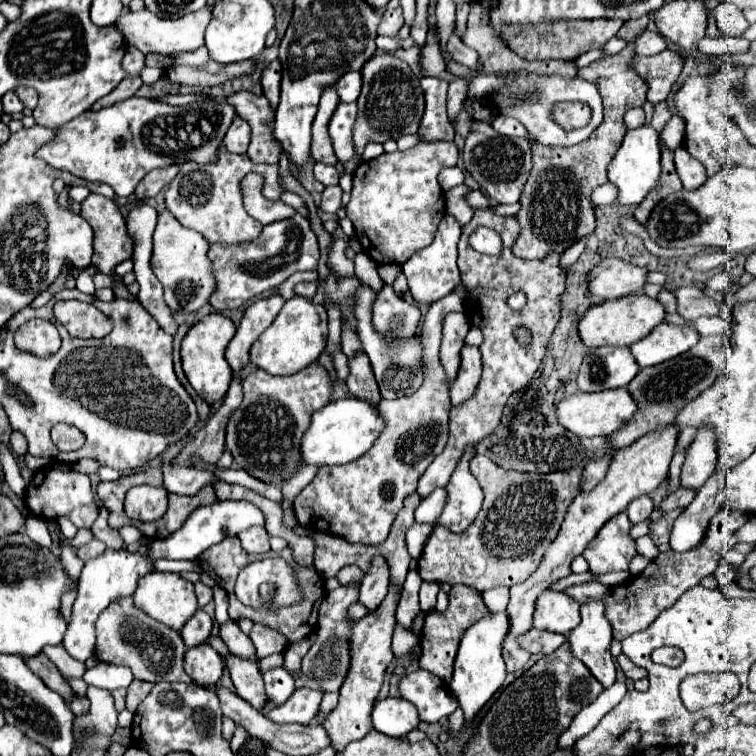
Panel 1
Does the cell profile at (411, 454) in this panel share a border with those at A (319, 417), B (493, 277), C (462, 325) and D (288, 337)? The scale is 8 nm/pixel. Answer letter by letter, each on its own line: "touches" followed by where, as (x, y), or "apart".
A: touches (369, 448)
B: touches (442, 449)
C: touches (440, 341)
D: apart

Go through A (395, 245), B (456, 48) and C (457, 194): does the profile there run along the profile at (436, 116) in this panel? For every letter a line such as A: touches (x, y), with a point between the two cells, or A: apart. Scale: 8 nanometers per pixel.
A: touches (436, 141)
B: apart
C: apart

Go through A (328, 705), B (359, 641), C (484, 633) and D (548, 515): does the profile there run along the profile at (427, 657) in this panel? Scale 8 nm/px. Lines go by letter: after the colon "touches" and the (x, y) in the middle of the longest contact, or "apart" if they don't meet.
A: apart
B: apart
C: touches (459, 645)
D: touches (468, 586)

